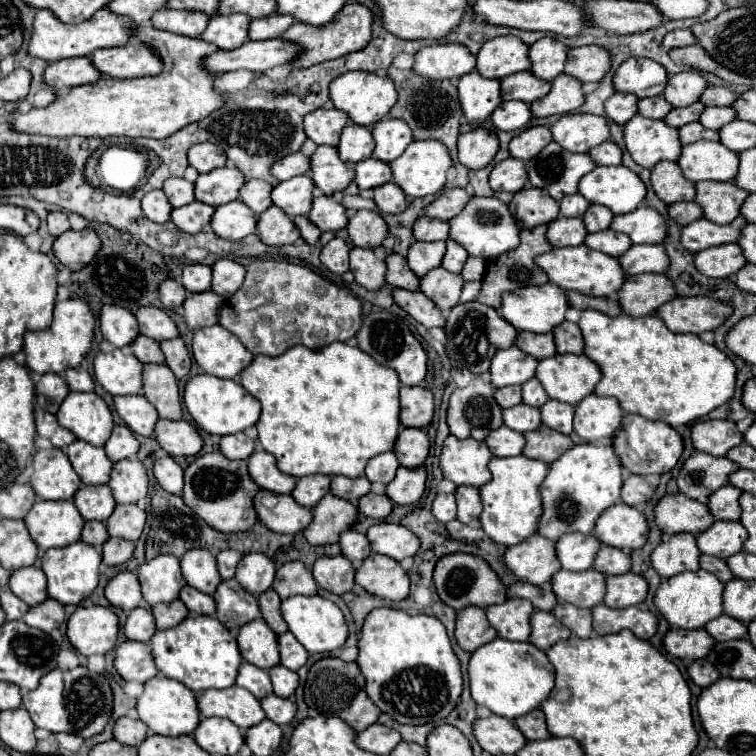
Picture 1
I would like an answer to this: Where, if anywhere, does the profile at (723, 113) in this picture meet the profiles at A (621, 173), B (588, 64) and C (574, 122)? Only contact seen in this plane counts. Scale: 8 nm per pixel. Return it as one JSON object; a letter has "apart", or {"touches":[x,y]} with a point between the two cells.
{"A":"apart","B":"apart","C":"apart"}

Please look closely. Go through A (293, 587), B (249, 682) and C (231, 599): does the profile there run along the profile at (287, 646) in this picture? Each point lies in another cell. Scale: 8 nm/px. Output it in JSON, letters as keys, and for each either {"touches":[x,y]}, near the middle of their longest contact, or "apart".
{"A":"apart","B":"apart","C":"apart"}

